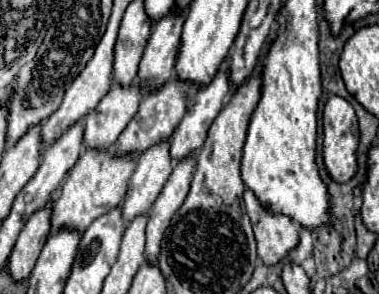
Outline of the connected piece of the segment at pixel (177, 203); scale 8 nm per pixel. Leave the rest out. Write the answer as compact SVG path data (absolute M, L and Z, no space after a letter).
M191 153L189 157L185 157L183 161L179 161L173 169L173 173L169 175L163 191L159 193L159 197L155 199L155 203L149 209L149 221L147 221L147 261L157 261L159 255L159 245L163 239L165 229L171 223L171 217L177 213L177 209L183 205L189 187L191 187L191 179L195 173L195 153Z

